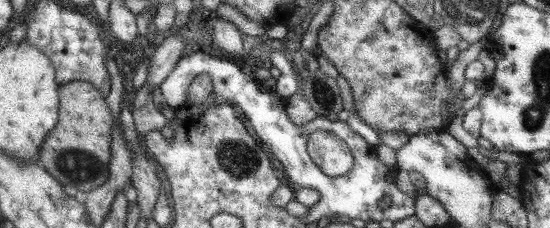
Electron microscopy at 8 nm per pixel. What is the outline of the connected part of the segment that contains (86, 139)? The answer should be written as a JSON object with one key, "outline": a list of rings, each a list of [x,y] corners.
{"outline":[[[72,80],[58,85],[58,94],[59,118],[41,146],[39,160],[61,186],[69,185],[76,191],[88,192],[107,180],[113,118],[104,97],[92,84]]]}

